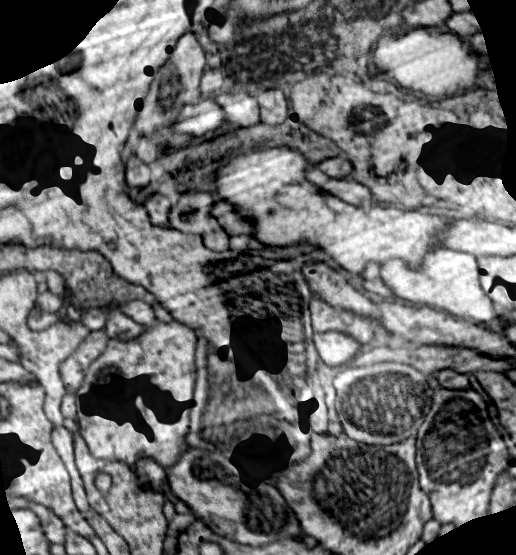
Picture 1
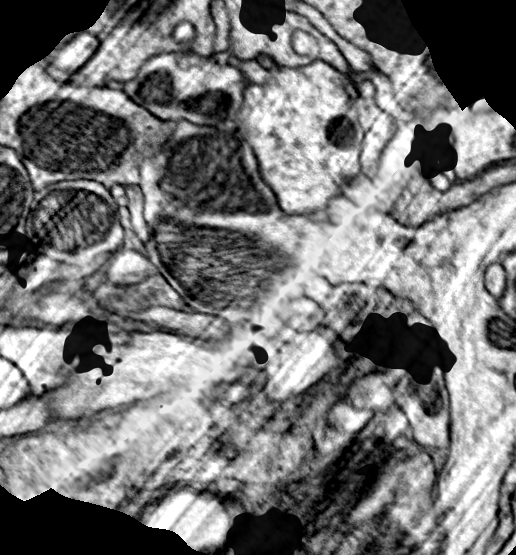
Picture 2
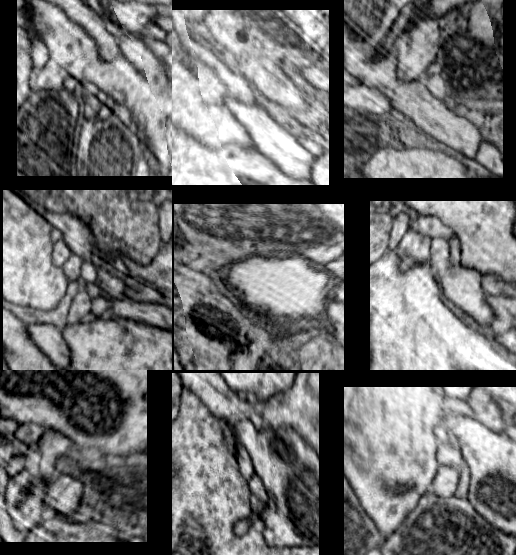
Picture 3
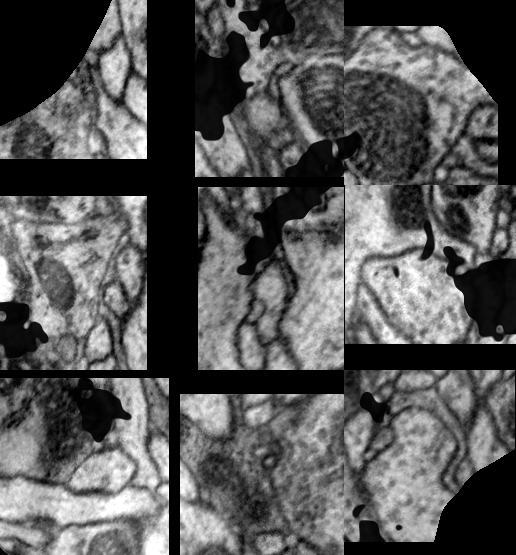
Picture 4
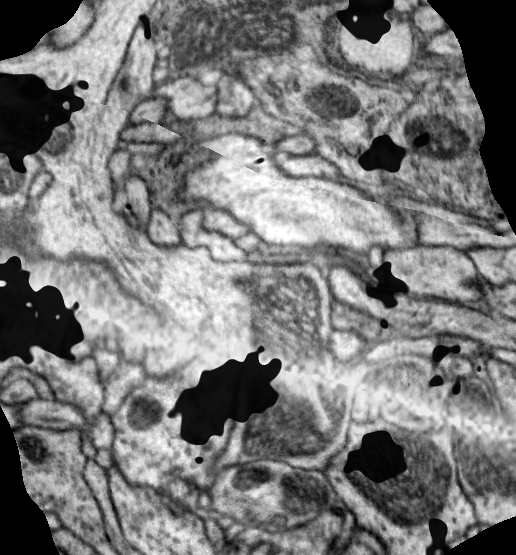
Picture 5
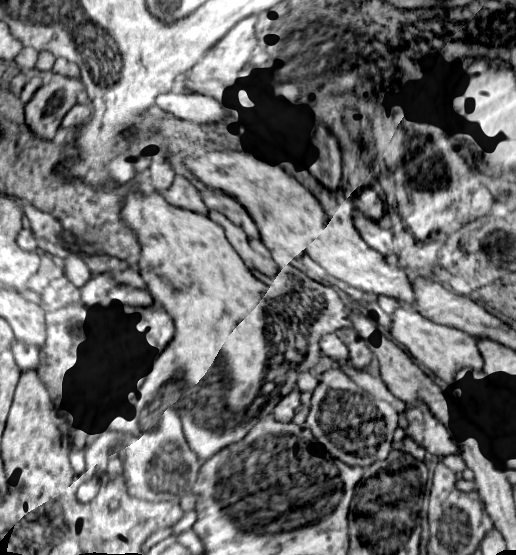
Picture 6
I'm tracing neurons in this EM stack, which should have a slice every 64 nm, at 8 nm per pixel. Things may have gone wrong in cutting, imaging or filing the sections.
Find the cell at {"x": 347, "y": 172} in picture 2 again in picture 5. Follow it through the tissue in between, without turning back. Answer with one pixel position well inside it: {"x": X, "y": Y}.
{"x": 170, "y": 428}

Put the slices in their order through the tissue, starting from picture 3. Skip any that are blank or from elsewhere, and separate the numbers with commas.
3, 4, 6, 5, 1, 2

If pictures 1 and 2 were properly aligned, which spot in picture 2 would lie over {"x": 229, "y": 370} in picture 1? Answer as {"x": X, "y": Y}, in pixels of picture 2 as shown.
{"x": 230, "y": 200}

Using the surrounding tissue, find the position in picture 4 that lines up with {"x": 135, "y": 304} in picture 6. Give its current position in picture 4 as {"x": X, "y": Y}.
{"x": 374, "y": 306}

